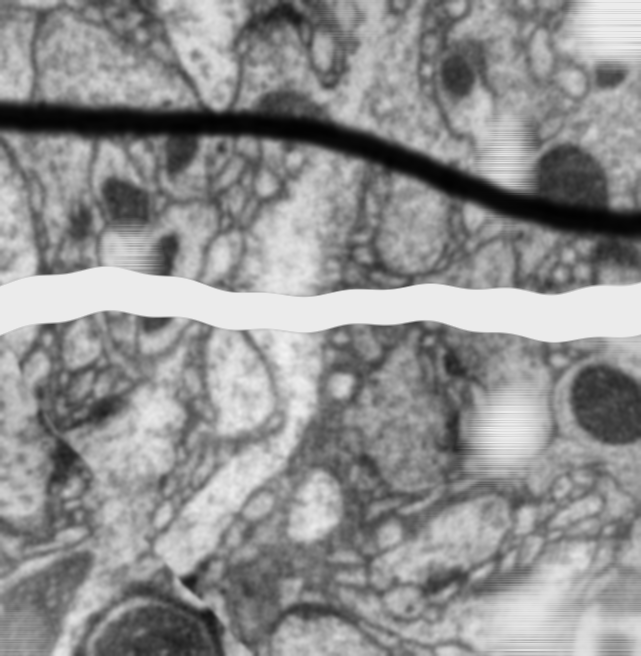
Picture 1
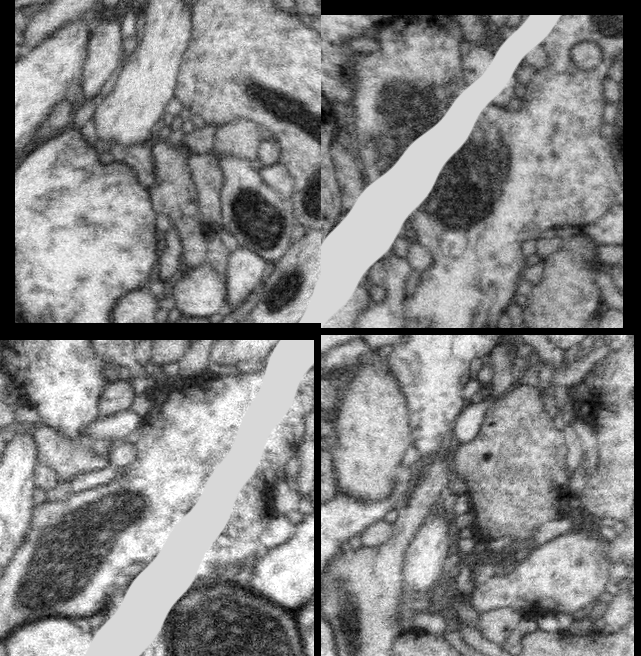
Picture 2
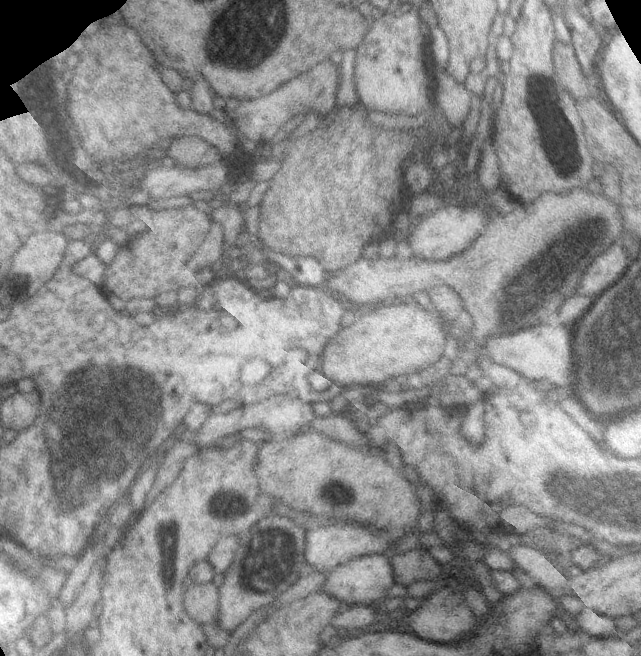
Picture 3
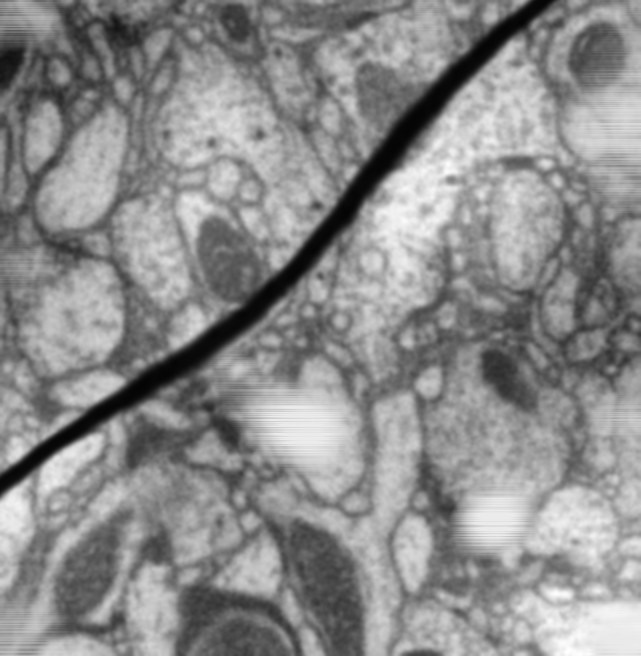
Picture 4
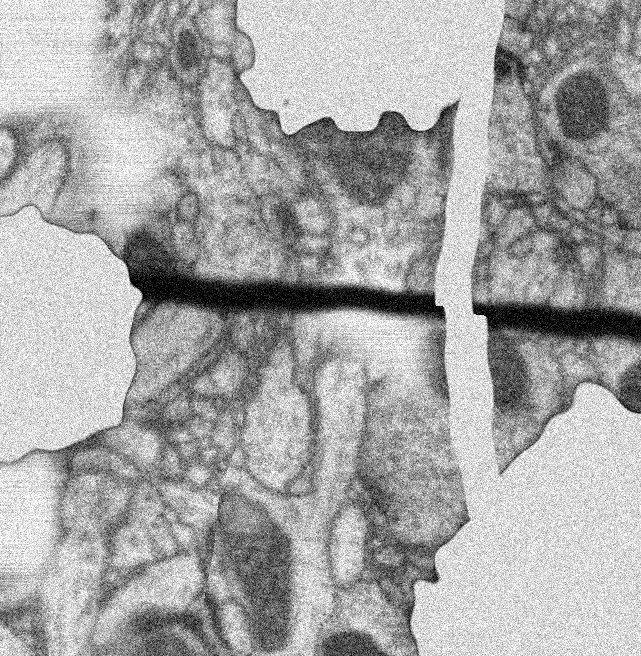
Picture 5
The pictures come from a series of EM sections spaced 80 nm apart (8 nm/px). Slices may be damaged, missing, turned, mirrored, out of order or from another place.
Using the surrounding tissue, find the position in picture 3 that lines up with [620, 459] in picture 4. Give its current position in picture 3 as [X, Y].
[316, 61]

